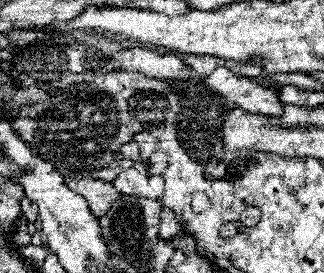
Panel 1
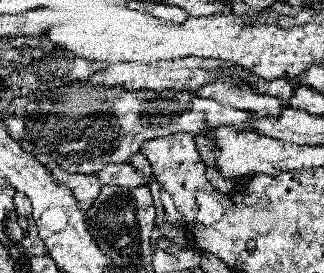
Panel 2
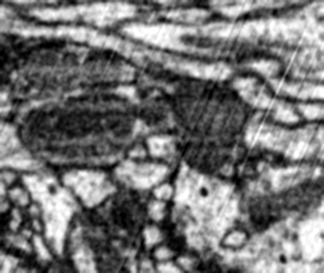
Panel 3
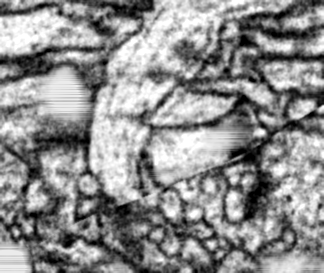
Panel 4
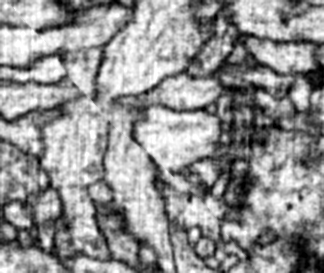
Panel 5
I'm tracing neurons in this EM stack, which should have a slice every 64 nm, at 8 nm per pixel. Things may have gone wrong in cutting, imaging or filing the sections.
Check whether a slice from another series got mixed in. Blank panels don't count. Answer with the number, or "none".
none

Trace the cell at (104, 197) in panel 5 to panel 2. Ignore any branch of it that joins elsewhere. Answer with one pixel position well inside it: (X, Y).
(124, 174)

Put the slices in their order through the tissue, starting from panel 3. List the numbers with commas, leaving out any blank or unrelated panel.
3, 1, 2, 4, 5

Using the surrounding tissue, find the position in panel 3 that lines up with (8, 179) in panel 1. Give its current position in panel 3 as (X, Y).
(0, 172)

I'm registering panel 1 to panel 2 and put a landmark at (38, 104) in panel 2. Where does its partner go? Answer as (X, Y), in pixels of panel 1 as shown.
(47, 111)

